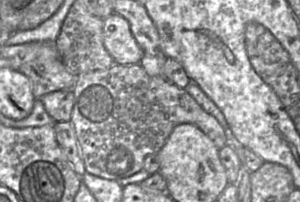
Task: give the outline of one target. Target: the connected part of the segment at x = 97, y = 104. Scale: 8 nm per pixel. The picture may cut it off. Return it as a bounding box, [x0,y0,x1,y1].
[70,63,228,180]

